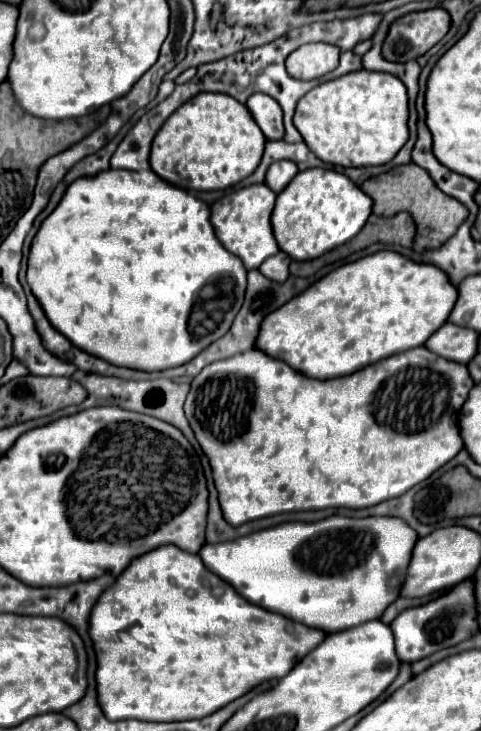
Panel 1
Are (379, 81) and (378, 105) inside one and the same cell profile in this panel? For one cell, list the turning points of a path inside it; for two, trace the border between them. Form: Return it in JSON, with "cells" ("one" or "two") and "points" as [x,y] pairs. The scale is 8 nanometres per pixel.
{"cells":"one","points":[[378,92]]}

